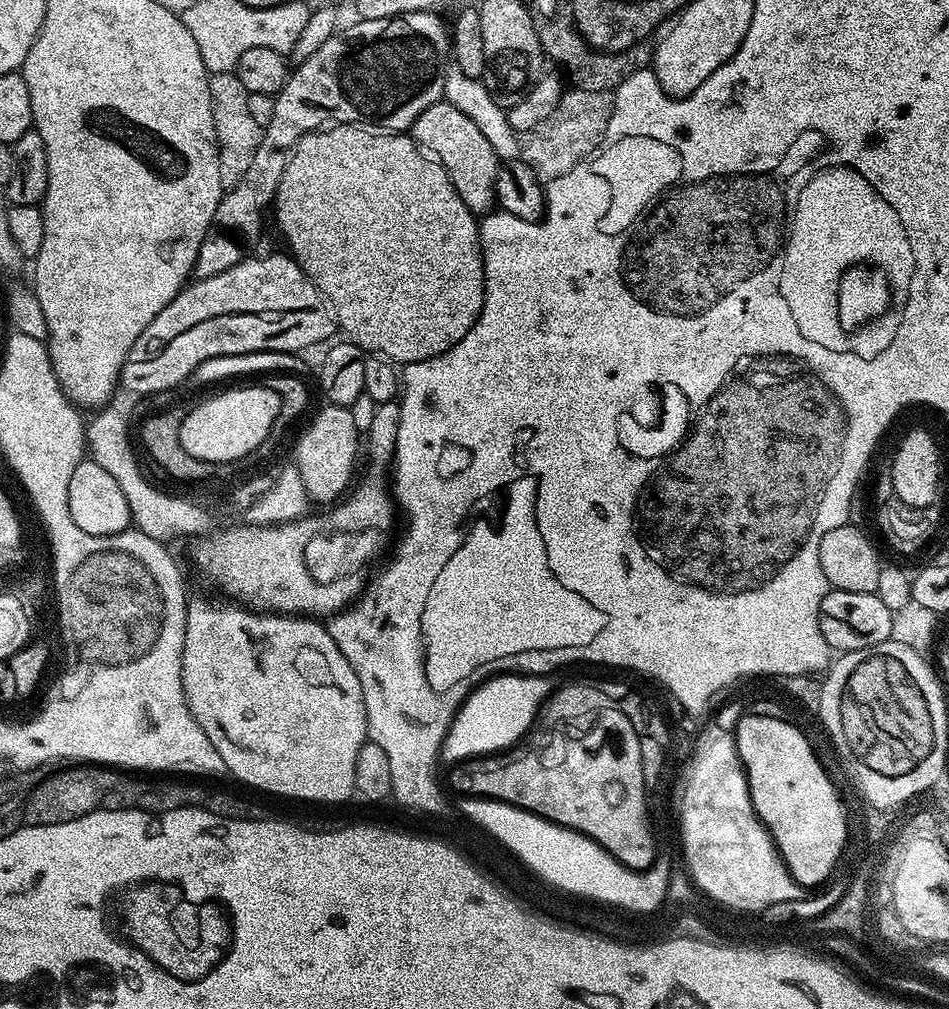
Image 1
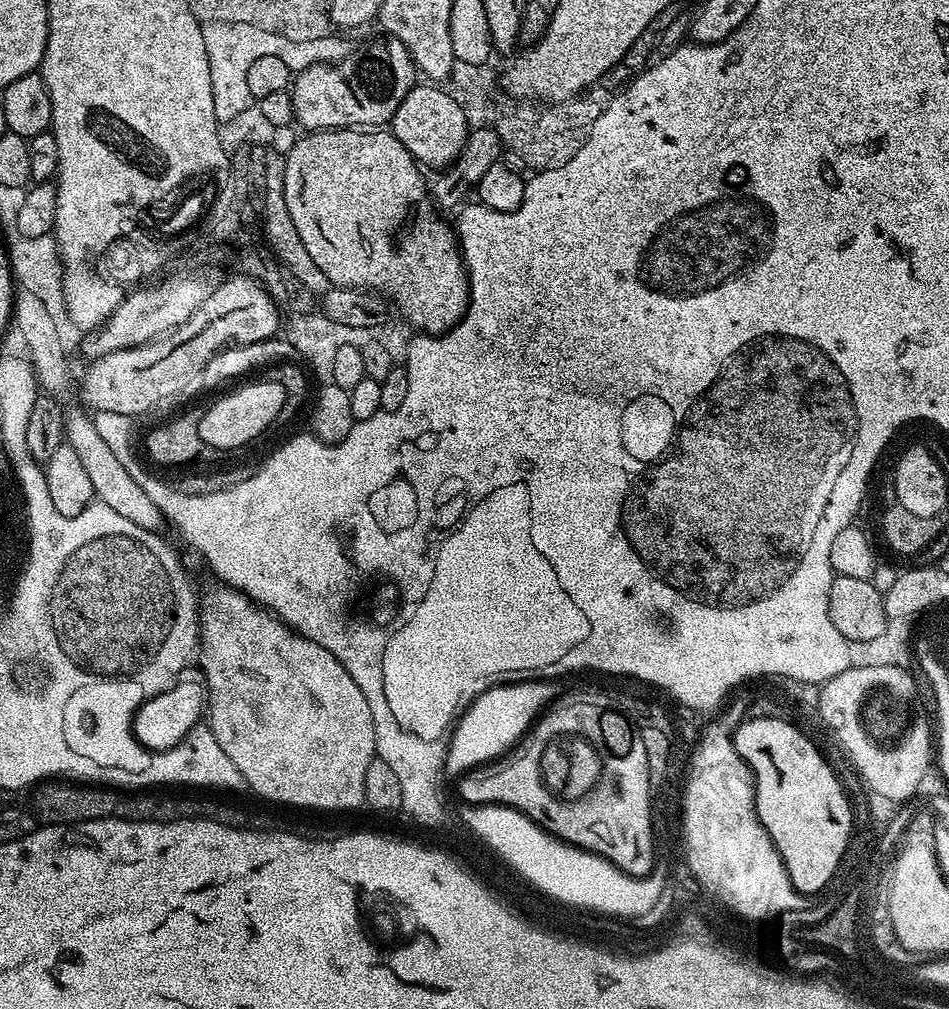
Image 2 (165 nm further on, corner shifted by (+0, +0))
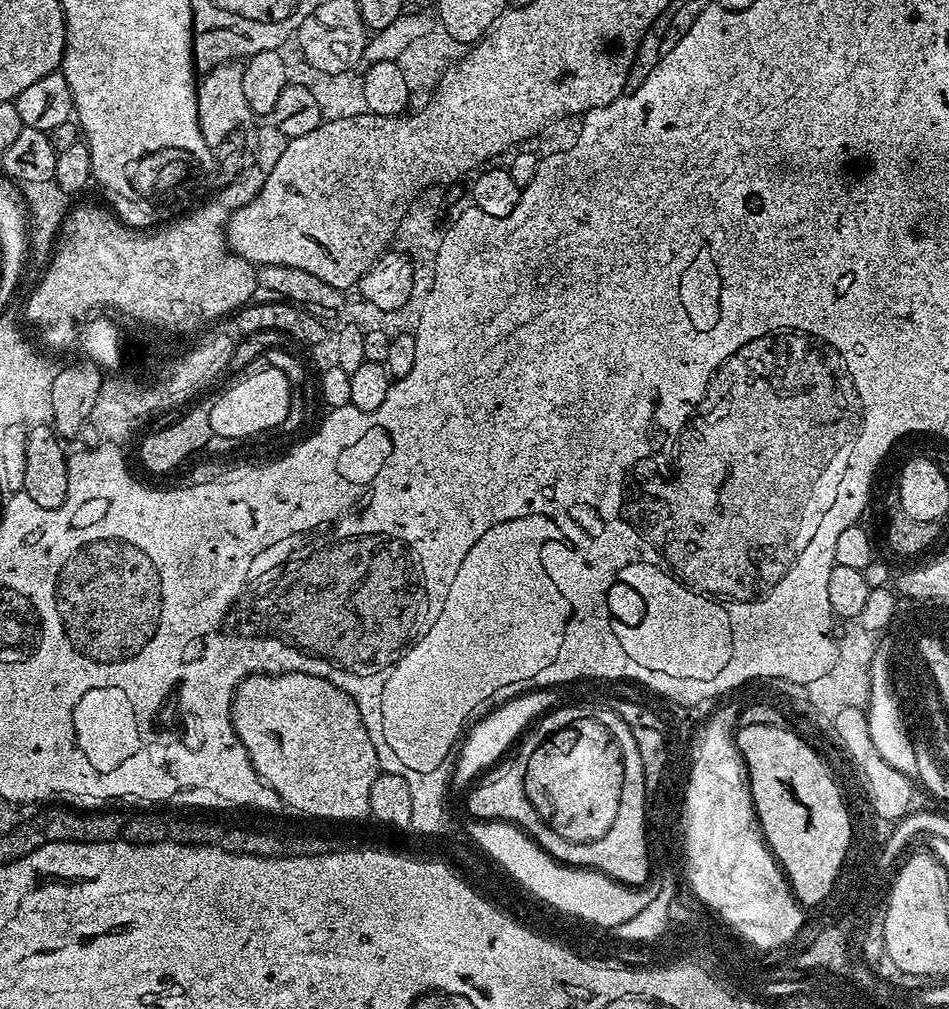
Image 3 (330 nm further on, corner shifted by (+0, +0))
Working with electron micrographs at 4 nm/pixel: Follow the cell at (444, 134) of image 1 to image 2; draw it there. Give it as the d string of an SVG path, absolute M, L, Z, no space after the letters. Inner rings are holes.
M420 82L410 89L406 98L402 98L398 110L394 110L390 131L398 138L398 142L402 142L413 160L421 165L429 164L435 170L443 170L462 150L470 125L465 107L454 102L447 90L432 82Z

